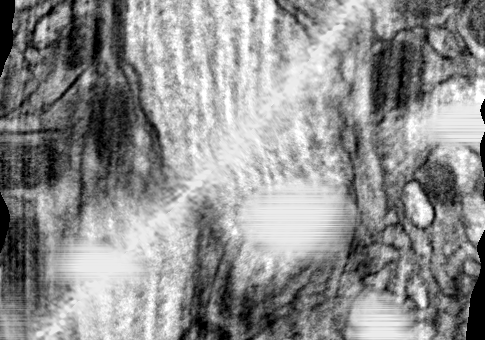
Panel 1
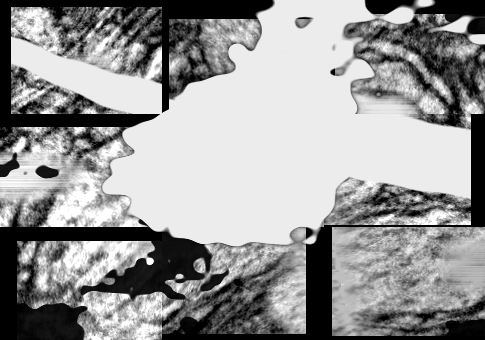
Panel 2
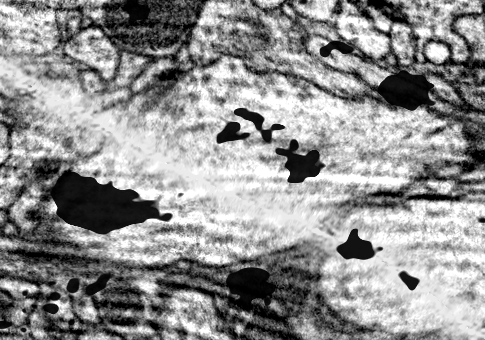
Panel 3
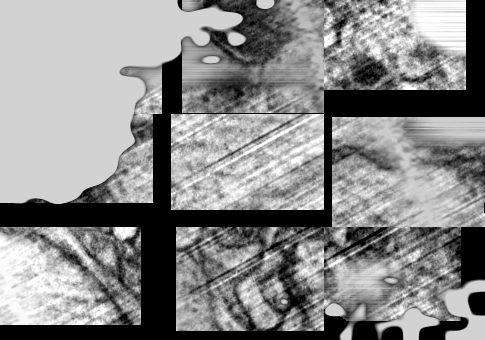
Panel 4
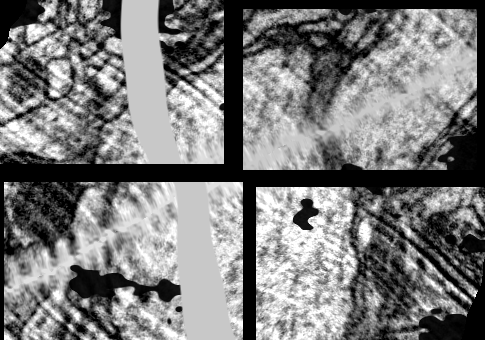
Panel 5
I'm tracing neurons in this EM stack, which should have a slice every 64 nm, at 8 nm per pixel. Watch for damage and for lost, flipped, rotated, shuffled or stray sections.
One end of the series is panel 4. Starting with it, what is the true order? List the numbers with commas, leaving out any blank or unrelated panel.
4, 3, 2, 5, 1

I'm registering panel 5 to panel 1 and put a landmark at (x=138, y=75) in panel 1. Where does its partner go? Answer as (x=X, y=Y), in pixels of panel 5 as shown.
(x=352, y=291)

